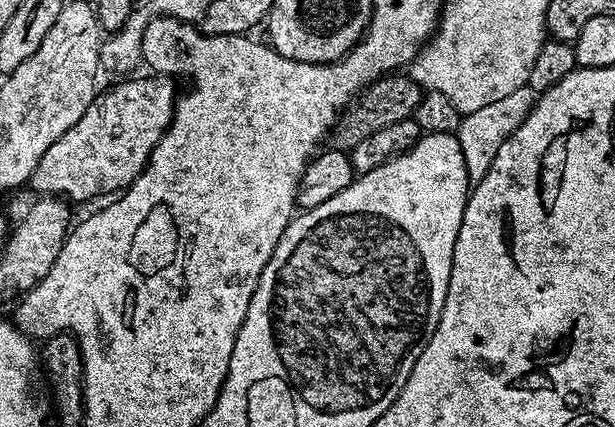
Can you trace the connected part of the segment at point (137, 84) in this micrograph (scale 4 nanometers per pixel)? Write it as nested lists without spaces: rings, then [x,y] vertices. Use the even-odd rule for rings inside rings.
[[[158,73],[148,74],[148,79],[135,79],[127,77],[116,87],[111,87],[107,92],[96,94],[95,100],[81,113],[81,121],[69,129],[49,149],[45,149],[45,157],[33,169],[29,180],[29,187],[37,191],[40,196],[58,196],[67,201],[83,203],[86,199],[91,199],[94,195],[107,195],[110,191],[114,193],[122,192],[131,186],[136,179],[147,168],[148,161],[151,160],[151,150],[159,144],[163,134],[171,126],[171,119],[175,115],[175,104],[177,94],[170,78]]]

